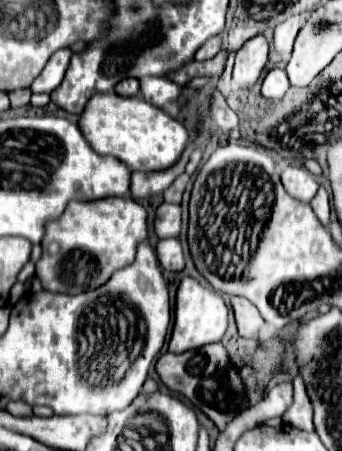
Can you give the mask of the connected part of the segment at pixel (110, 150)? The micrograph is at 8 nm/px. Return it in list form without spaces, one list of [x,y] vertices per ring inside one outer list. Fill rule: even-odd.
[[[97,94],[81,114],[79,128],[87,134],[87,142],[101,156],[113,156],[139,172],[161,172],[177,164],[189,144],[189,134],[181,122],[151,106],[141,96],[119,98],[119,94]]]

